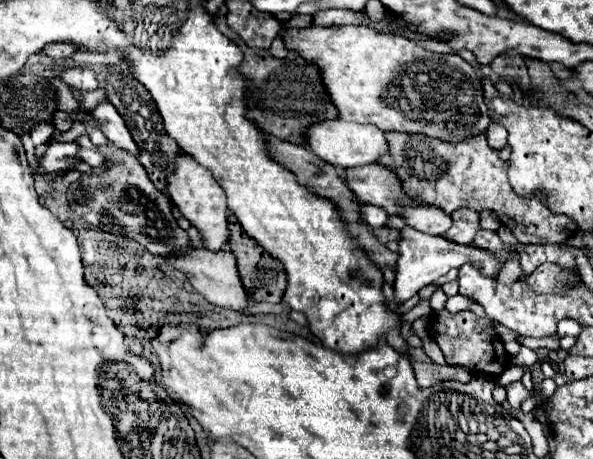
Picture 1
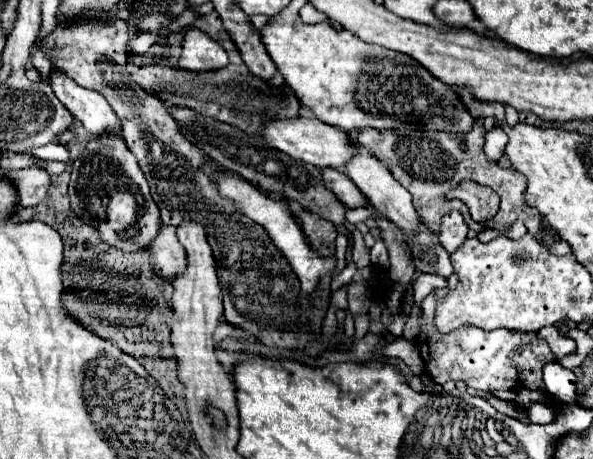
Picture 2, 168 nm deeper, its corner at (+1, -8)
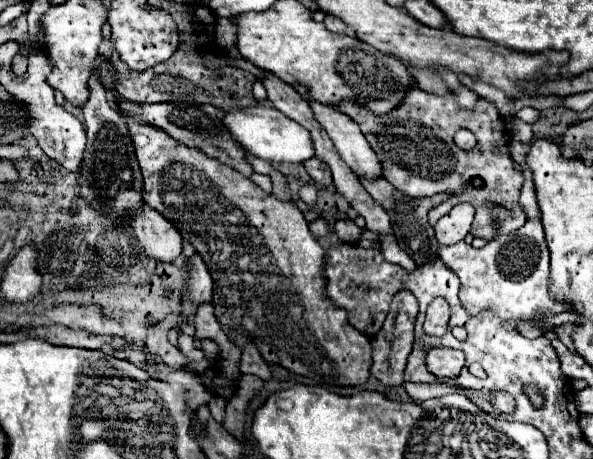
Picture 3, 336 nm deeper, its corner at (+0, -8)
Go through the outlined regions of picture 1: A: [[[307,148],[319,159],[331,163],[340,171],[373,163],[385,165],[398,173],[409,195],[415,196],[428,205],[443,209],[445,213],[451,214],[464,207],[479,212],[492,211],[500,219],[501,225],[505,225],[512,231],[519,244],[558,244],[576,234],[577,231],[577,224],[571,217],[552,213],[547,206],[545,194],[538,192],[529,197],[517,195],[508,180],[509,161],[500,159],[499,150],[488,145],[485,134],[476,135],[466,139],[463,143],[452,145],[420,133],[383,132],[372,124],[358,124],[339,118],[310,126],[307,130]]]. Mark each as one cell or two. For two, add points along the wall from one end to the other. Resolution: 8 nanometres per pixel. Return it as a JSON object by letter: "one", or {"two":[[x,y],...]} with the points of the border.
{"A":{"two":[[385,132],[384,136],[388,147],[379,163]]}}

